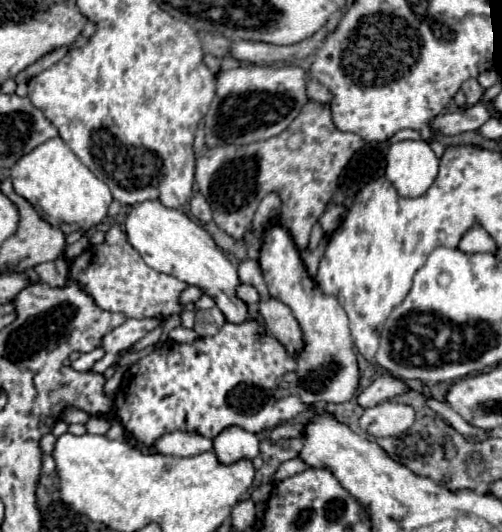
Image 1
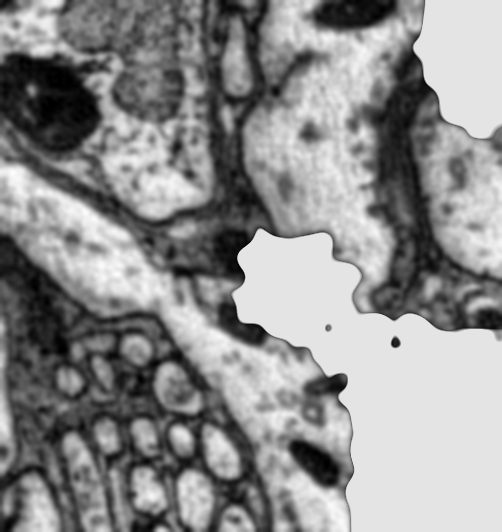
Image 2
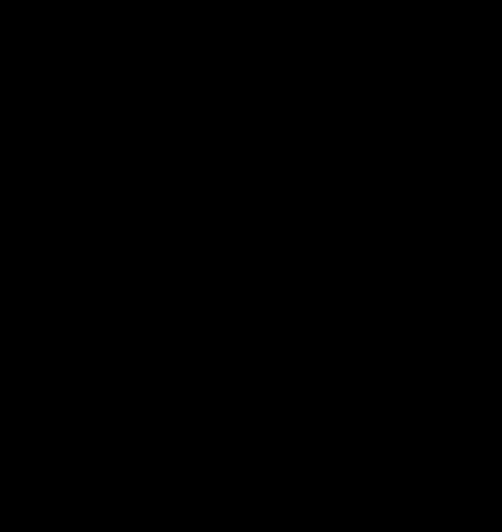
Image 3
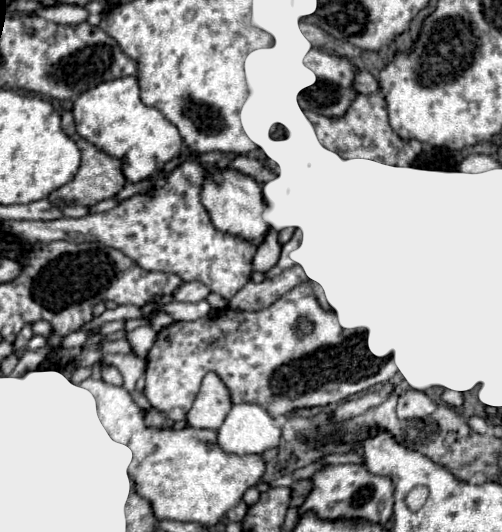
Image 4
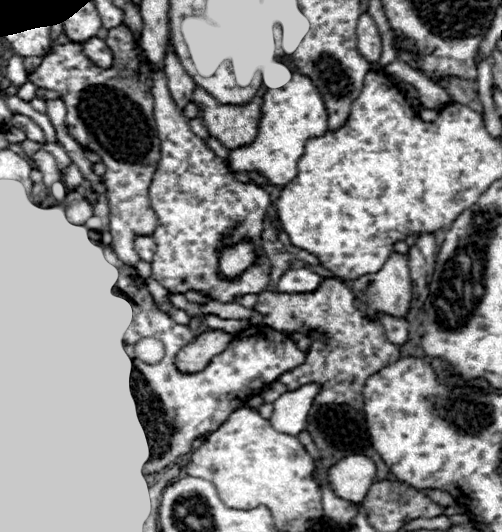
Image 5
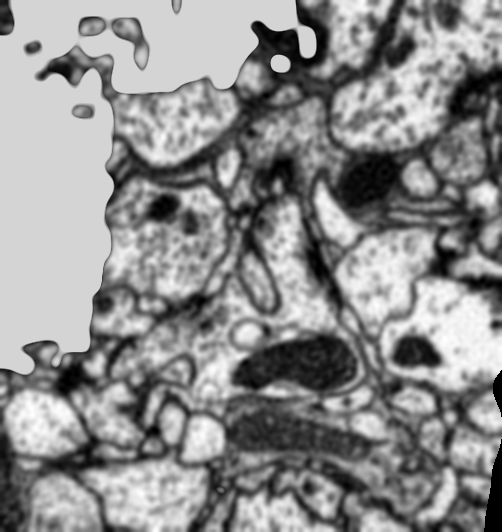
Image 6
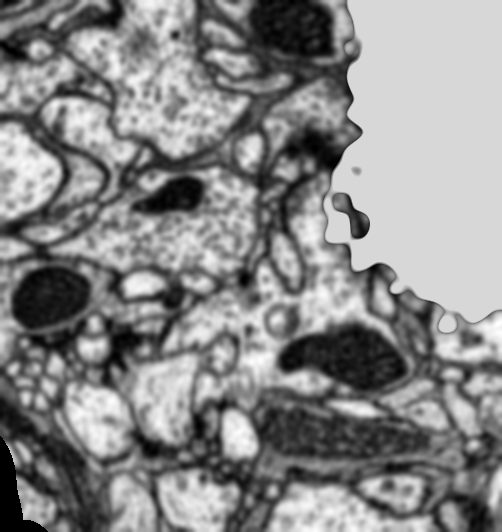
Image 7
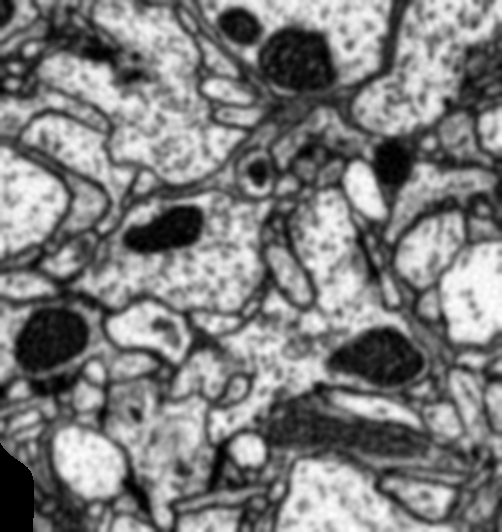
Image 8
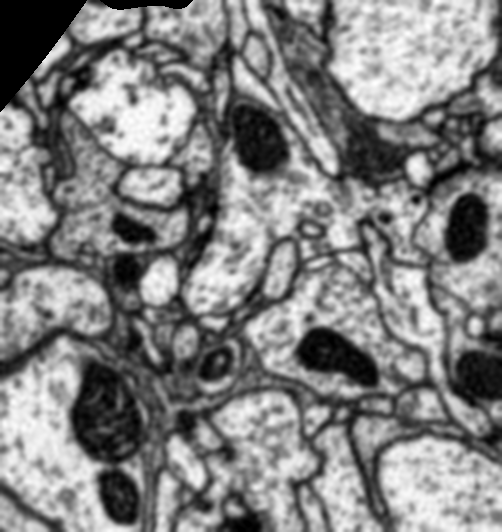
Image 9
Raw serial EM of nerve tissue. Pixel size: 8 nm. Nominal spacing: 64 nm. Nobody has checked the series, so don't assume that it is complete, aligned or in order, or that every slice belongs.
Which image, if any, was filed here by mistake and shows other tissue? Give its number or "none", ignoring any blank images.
2

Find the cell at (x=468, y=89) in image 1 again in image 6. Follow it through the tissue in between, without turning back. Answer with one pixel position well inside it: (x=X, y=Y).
(x=462, y=156)

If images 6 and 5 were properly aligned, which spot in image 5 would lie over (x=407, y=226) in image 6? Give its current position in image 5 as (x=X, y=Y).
(x=310, y=476)

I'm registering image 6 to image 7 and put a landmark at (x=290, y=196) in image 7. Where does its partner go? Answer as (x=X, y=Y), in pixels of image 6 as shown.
(x=257, y=213)

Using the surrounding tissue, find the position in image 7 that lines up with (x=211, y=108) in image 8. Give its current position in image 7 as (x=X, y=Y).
(x=205, y=75)

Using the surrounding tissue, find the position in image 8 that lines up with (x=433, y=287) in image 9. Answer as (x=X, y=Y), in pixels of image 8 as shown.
(x=151, y=370)

